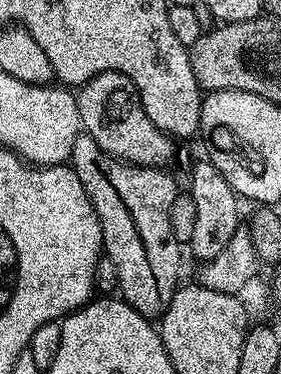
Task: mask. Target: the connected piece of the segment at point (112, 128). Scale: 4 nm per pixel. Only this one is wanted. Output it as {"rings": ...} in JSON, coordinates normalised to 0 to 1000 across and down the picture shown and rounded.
{"rings":[[[427,190],[338,201],[281,235],[270,278],[288,342],[335,366],[335,377],[349,377],[349,388],[399,422],[477,436],[491,447],[552,447],[573,433],[566,425],[609,420],[616,374],[566,350],[534,313],[520,313],[512,273],[498,265],[477,217],[463,217],[463,206]]]}

